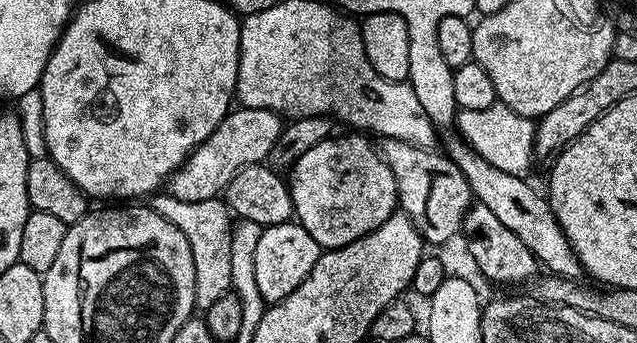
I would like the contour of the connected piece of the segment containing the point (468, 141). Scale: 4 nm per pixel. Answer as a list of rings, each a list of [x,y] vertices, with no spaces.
[[[498,103],[483,111],[460,110],[455,118],[455,129],[462,133],[464,144],[478,153],[491,167],[507,171],[507,175],[525,177],[535,162],[537,144],[537,126],[534,118],[524,117],[515,111],[506,109]]]

